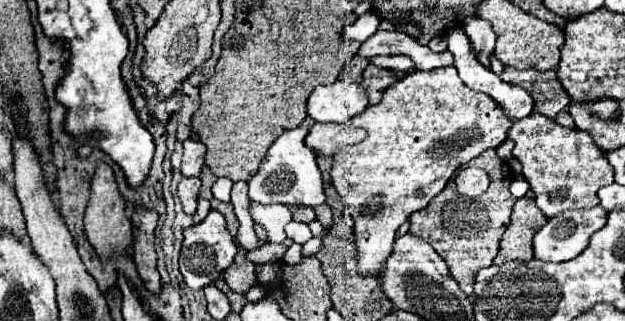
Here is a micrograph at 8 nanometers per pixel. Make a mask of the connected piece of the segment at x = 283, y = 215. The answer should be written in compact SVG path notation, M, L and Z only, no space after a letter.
M250 200L250 216L256 224L260 224L266 234L268 242L282 244L286 240L284 226L292 220L292 208L284 204L256 204Z

